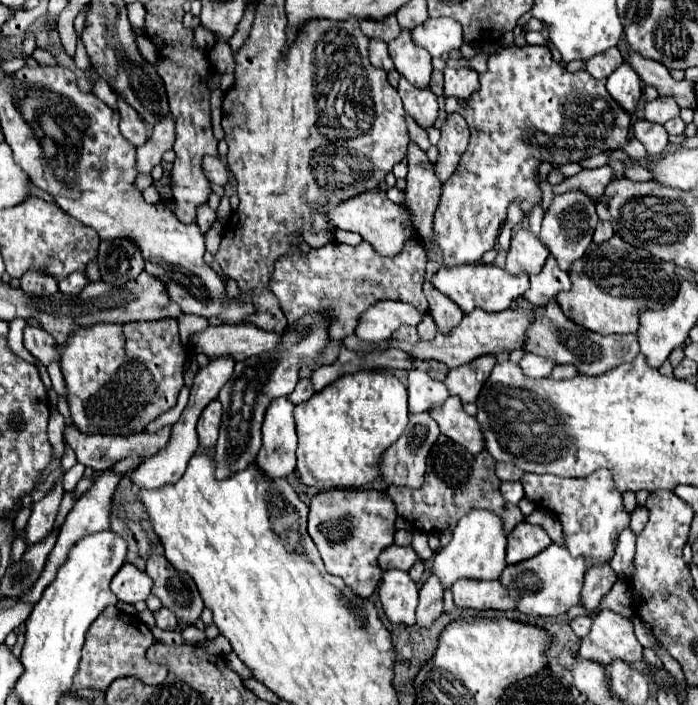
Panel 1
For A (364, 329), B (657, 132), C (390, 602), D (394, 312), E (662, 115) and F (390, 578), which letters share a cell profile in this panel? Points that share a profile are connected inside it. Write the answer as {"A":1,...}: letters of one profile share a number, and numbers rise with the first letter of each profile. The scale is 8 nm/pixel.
{"A":1,"B":2,"C":3,"D":1,"E":4,"F":3}

